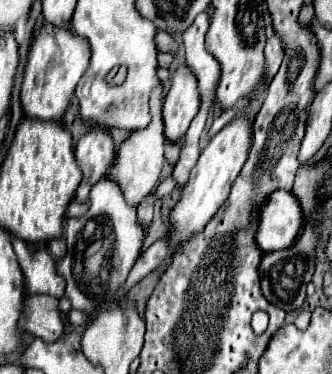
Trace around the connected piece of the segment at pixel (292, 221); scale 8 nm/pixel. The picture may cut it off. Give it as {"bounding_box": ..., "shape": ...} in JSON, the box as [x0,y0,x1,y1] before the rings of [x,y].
{"bounding_box":[256,190,304,252],"shape":[[[278,190],[262,208],[256,242],[262,252],[288,248],[304,226],[304,212],[294,192]]]}

